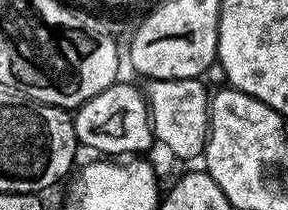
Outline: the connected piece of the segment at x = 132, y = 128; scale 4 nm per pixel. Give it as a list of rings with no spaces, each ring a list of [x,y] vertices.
[[[116,81],[101,93],[89,97],[74,112],[75,136],[84,148],[100,151],[103,157],[139,157],[156,142],[155,132],[151,130],[151,114],[147,108],[147,96],[131,83]]]

